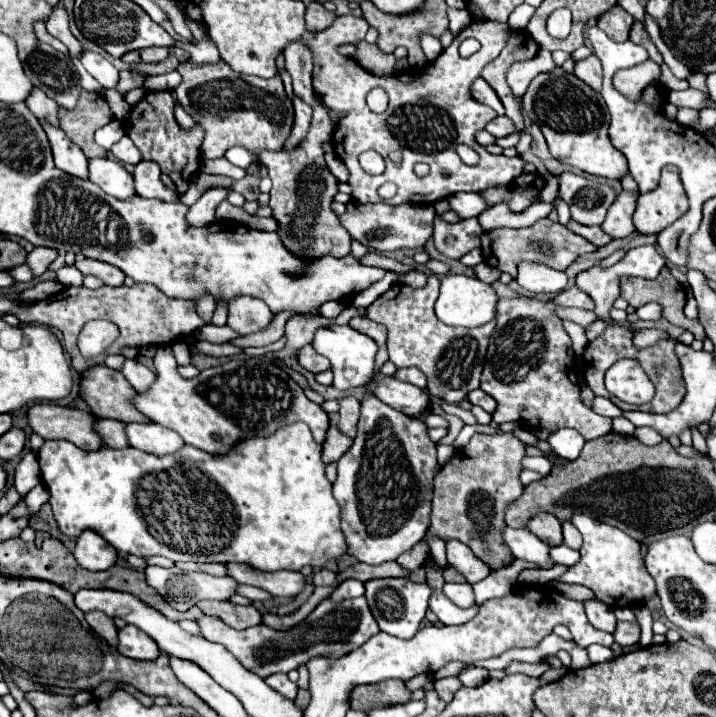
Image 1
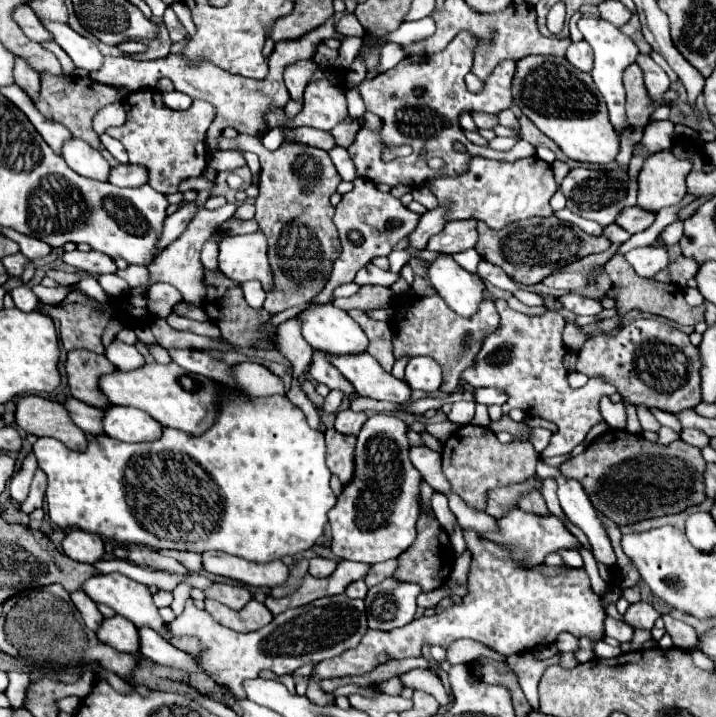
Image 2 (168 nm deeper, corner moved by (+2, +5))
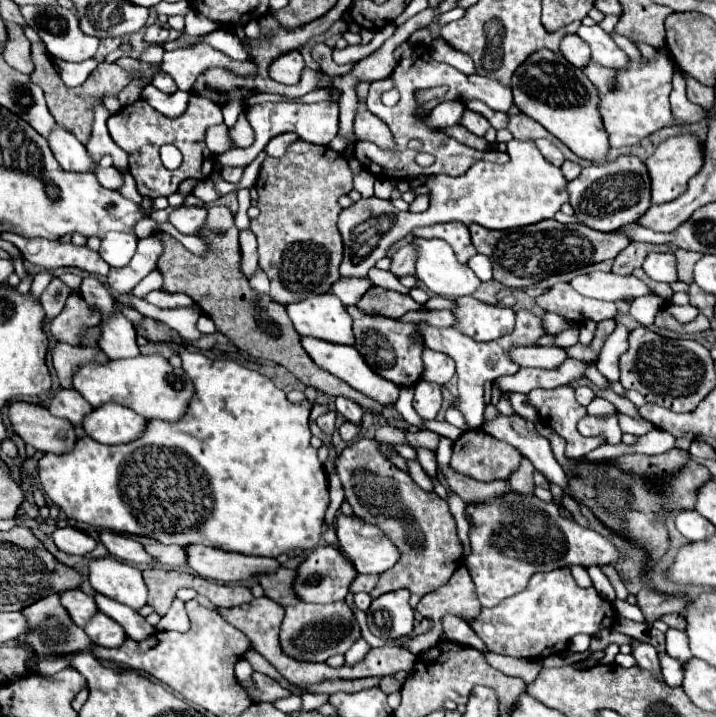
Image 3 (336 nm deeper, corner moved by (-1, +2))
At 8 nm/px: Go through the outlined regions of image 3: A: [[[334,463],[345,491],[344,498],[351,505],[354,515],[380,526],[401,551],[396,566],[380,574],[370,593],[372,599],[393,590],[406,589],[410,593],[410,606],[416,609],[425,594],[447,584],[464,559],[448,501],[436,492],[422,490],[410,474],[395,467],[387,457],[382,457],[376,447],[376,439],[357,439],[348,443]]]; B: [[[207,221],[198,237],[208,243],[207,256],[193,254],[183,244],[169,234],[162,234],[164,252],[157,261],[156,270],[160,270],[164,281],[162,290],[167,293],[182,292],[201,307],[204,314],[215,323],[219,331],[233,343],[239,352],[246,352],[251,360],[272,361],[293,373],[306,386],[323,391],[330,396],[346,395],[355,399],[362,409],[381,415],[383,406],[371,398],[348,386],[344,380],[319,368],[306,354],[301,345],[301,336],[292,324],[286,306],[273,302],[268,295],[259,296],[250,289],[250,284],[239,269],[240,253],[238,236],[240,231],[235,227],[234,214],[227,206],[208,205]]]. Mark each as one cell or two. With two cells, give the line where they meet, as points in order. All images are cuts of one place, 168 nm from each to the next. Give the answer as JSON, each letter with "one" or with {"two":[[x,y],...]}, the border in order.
{"A":"one","B":"one"}

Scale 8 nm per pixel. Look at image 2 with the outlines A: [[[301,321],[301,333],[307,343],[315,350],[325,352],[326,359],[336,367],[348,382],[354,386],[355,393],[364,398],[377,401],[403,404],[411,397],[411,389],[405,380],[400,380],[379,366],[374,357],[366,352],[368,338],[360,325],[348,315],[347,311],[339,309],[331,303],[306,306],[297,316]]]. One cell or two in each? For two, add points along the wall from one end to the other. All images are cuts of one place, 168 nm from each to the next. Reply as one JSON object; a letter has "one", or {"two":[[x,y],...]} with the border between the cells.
{"A":{"two":[[365,352],[345,354],[325,354]]}}

